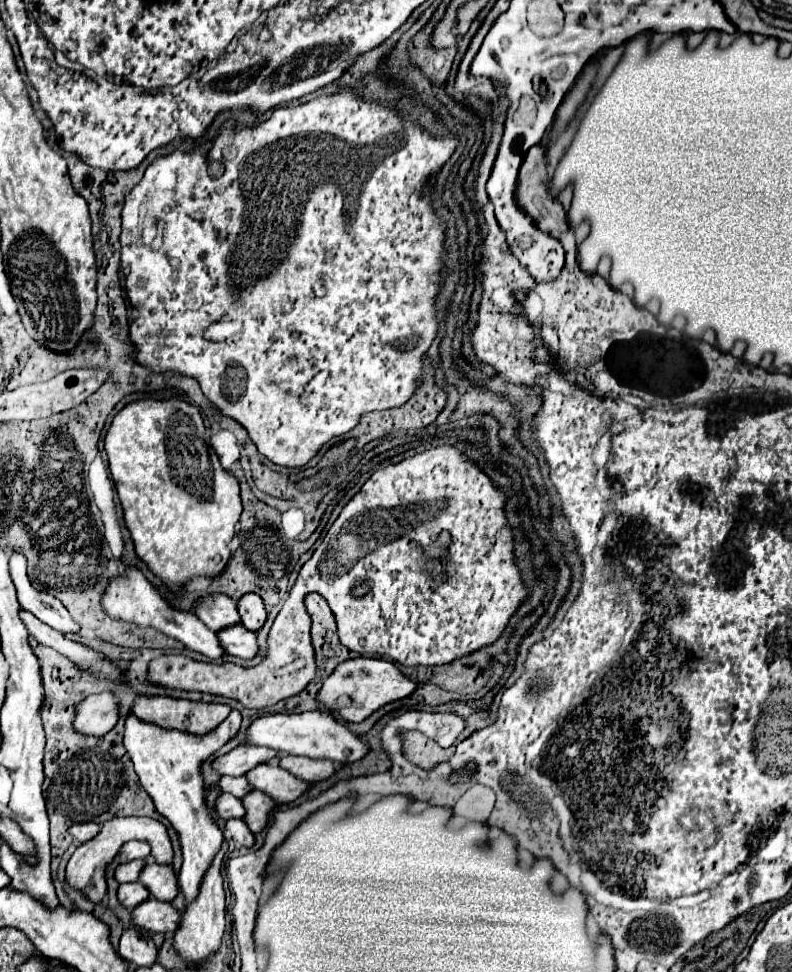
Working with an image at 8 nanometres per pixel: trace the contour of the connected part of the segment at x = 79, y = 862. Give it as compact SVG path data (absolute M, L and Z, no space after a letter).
M131 816L131 818L113 818L109 822L103 824L101 832L81 844L71 860L67 862L67 872L65 872L65 878L67 878L67 884L73 888L73 890L79 890L81 894L85 894L93 904L101 904L105 894L107 894L107 884L105 884L105 866L115 858L115 854L119 852L119 848L127 842L127 840L141 840L141 842L147 842L151 846L151 856L155 862L159 864L173 864L173 844L171 844L171 836L167 832L167 828L155 820L155 818L139 818L139 816Z

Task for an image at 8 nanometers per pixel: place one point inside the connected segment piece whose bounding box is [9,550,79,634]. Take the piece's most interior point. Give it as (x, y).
(45, 606)

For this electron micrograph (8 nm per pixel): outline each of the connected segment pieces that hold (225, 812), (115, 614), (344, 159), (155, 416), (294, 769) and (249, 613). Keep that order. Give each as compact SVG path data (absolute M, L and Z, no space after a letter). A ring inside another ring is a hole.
M221 794L215 800L215 814L221 820L227 820L227 818L243 818L245 808L243 808L243 804L241 804L239 798L235 798L231 794Z
M125 566L121 576L109 578L109 584L107 584L107 588L101 596L101 606L111 620L129 622L129 624L135 624L135 626L141 626L141 628L153 628L157 632L163 632L165 636L179 640L185 648L209 656L211 660L215 660L223 654L223 648L221 648L215 632L205 628L205 624L201 624L201 620L193 612L177 610L175 606L171 606L167 602L167 598L163 598L161 592L135 566Z
M339 92L339 94L333 94L333 96L321 96L321 98L317 98L317 100L311 100L311 102L307 102L307 104L301 104L301 106L291 106L291 108L289 108L289 106L287 106L287 108L277 108L277 110L275 110L275 112L273 112L273 116L271 116L271 118L269 118L269 120L265 120L265 122L263 122L263 124L259 124L259 126L255 126L255 128L251 128L251 130L249 130L249 128L233 128L233 122L227 122L227 124L225 124L225 126L223 126L223 128L221 128L221 136L217 136L217 138L215 138L215 140L213 140L213 142L211 142L211 144L205 144L205 146L201 146L201 148L197 148L197 150L193 150L193 152L191 152L191 154L185 154L185 152L181 152L181 150L175 150L175 152L173 152L173 154L169 154L169 156L163 156L163 158L157 158L157 160L155 160L155 162L153 162L153 164L151 164L151 166L149 166L149 168L147 168L147 172L145 172L145 176L143 176L143 180L141 180L141 182L139 182L139 184L137 184L137 186L135 186L135 188L133 188L133 190L131 190L131 192L129 192L129 194L127 194L127 198L125 198L125 206L123 206L123 214L121 214L121 216L123 216L123 232L121 232L121 274L125 274L125 288L127 288L127 300L129 300L129 324L131 324L131 340L133 340L133 344L135 344L135 346L137 346L137 354L135 354L135 356L137 356L137 362L141 362L141 364L143 364L143 366L149 366L149 368L151 368L151 370L155 370L155 372L163 372L163 370L177 370L177 372L181 372L181 374L187 374L187 376L193 376L193 378L197 378L197 380L199 380L199 384L201 384L201 390L203 390L203 394L205 394L205 396L207 396L207 398L209 398L209 400L211 400L211 402L213 402L213 404L215 404L215 406L217 406L217 408L219 408L219 410L221 410L221 412L223 412L223 414L225 414L225 416L231 416L231 418L235 418L235 420L237 420L237 422L239 422L239 424L243 424L243 426L245 426L245 428L247 428L247 432L249 432L249 436L251 436L251 440L253 440L253 442L255 442L255 444L257 444L257 450L259 450L259 452L261 452L261 454L263 454L263 456L267 456L267 458L269 458L269 460L271 460L271 462L275 462L275 464L279 464L279 466L303 466L303 464L307 464L307 462L309 462L309 460L311 460L311 458L313 458L313 456L315 456L315 454L317 454L317 450L319 450L319 448L321 448L321 446L323 446L323 444L325 444L325 442L327 442L327 440L331 440L331 438L333 438L333 436L341 436L341 434L345 434L345 432L349 432L349 430L351 430L351 428L353 428L353 426L357 426L357 422L359 422L359 418L361 418L361 414L367 414L367 412L373 412L373 410L387 410L387 408L395 408L395 406L401 406L401 404L403 404L403 402L407 402L407 400L409 400L409 398L411 398L411 396L413 396L413 392L415 392L415 390L417 390L417 382L419 382L419 380L421 380L421 356L423 356L423 354L425 354L425 352L427 352L427 348L429 348L429 346L431 346L431 342L433 342L433 338L435 338L435 332L437 332L437 320L435 320L435 296L437 296L437 292L439 292L439 284L441 284L441 276L439 276L439 270L441 270L441 264L443 264L443 262L441 262L441 254L443 254L443 236L445 236L445 226L443 226L443 224L441 224L441 222L439 222L439 220L437 220L437 218L435 218L435 214L433 214L433 208L431 208L431 202L429 202L429 196L427 196L427 194L423 194L423 186L425 186L425 182L427 182L427 178L429 178L429 176L431 176L431 174L435 174L435 172L439 172L439 168L441 168L441 166L443 166L443 162L445 162L445 160L447 160L447 158L449 158L449 156L451 156L451 152L453 152L453 150L455 150L455 146L457 146L457 142L455 142L455 140L449 140L449 138L445 138L445 140L435 140L435 138L431 138L431 136L429 136L429 134L425 134L425 132L423 132L423 130L421 130L421 128L417 128L417 126L415 126L415 124L413 124L413 122L409 122L409 120L405 120L405 122L403 122L403 120L401 120L401 118L399 118L399 116L397 116L397 114L395 114L395 112L391 112L391 110L387 110L387 108L385 108L385 106L381 106L381 104L371 104L371 102L363 102L363 100L359 100L359 98L355 98L355 96L353 96L353 94L351 94L351 92ZM213 160L217 160L217 162L221 162L221 164L223 164L223 168L225 168L225 170L223 170L223 174L221 174L221 176L219 176L219 178L213 178L213 176L209 176L209 172L207 172L207 166L209 166L209 162L213 162ZM317 274L321 274L321 280L323 280L323 285L321 285L321 284L317 284L317 285L316 285L316 284L313 284L313 276L317 276ZM219 320L239 320L239 322L241 322L241 326L243 326L243 328L241 328L241 332L237 332L237 334L233 334L233 336L231 336L231 338L227 338L227 340L221 340L221 342L211 342L211 340L205 340L205 338L203 338L203 328L207 328L207 326L209 326L209 324L211 324L211 322L219 322ZM315 410L323 410L323 412L329 412L329 414L327 414L327 420L325 420L325 422L321 422L321 426L307 426L307 424L305 424L305 422L307 422L307 414L311 414L311 412L315 412Z
M171 396L171 398L145 398L145 400L137 400L133 404L127 404L123 406L123 410L119 410L107 430L107 436L105 436L105 452L109 456L109 472L111 472L111 478L113 478L113 484L115 484L115 490L117 490L117 496L119 496L119 502L121 502L121 508L123 508L123 520L125 520L125 526L129 528L131 532L131 538L135 542L135 550L139 554L139 558L143 558L149 568L173 590L173 592L179 592L185 582L193 576L217 576L227 560L229 560L229 542L233 540L235 536L235 526L239 522L239 516L241 516L241 510L243 510L243 504L241 504L241 496L239 496L239 482L231 476L231 472L227 472L213 446L209 444L209 430L203 422L203 414L199 410L197 404L185 400L185 396Z
M281 756L279 766L305 782L317 782L335 772L335 764L331 760L311 760L303 756Z
M243 594L237 602L237 610L241 616L241 624L253 632L257 632L263 626L265 616L267 616L259 594Z

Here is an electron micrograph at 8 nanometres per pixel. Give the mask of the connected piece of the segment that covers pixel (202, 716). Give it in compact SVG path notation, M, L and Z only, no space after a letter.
M135 694L133 714L141 720L161 724L165 728L179 728L193 734L205 734L213 730L225 716L229 716L229 704L185 700L171 696L145 696Z

